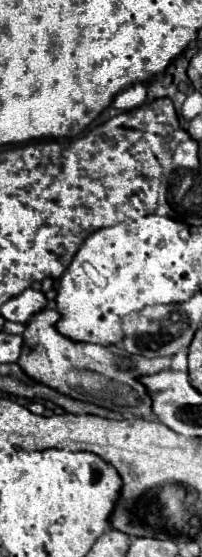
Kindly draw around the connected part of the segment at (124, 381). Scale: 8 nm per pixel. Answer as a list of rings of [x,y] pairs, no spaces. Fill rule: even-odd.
[[[44,308],[26,322],[26,330],[22,334],[24,336],[22,356],[18,360],[22,370],[36,382],[42,382],[58,390],[60,394],[72,396],[76,400],[92,402],[120,414],[128,412],[134,416],[150,416],[152,400],[146,392],[146,386],[142,386],[138,378],[170,368],[170,358],[130,356],[126,352],[120,352],[120,348],[104,348],[104,346],[74,342],[56,330],[54,324],[58,322],[58,318],[60,314],[54,308]],[[118,358],[130,358],[132,368],[122,368]]]

